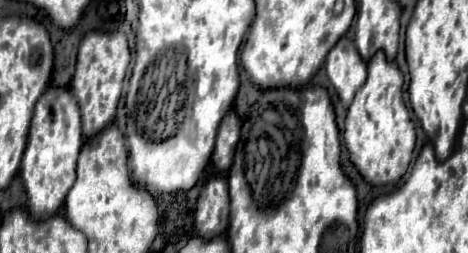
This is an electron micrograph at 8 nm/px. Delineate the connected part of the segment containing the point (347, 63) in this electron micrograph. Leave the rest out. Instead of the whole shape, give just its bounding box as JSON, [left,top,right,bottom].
[326,36,366,106]

